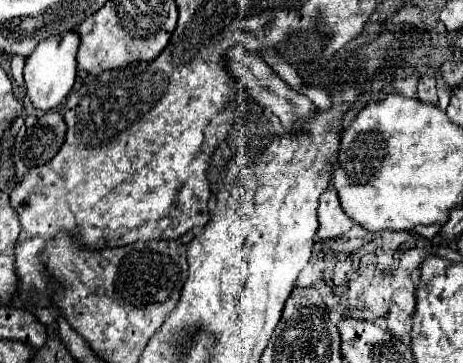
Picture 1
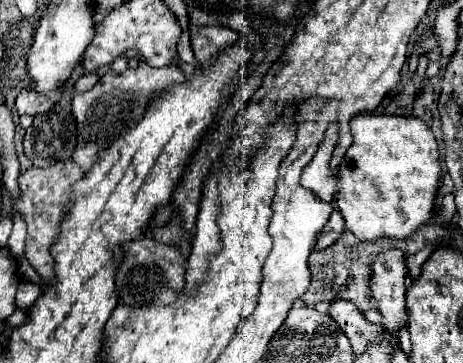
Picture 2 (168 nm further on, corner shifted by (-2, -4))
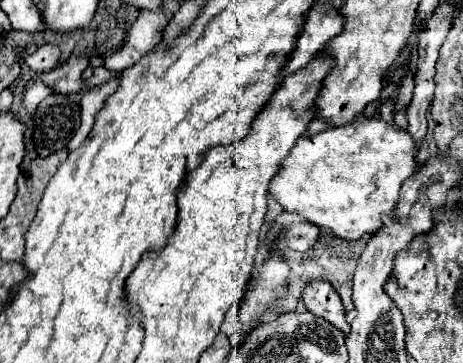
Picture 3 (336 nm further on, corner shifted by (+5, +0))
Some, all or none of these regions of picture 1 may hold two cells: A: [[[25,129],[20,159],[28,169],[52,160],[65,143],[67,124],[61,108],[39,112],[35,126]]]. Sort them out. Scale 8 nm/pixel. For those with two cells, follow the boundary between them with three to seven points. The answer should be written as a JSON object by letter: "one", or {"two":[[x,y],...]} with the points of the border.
{"A":"one"}

